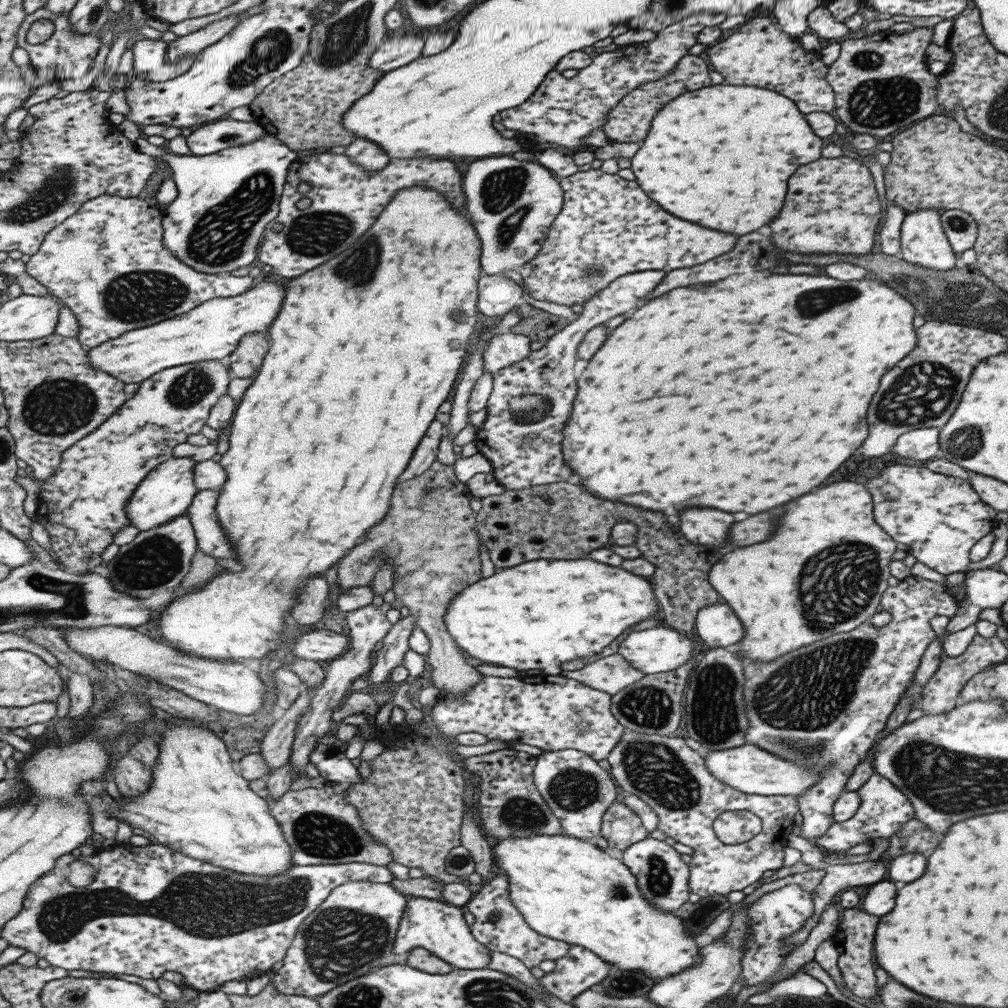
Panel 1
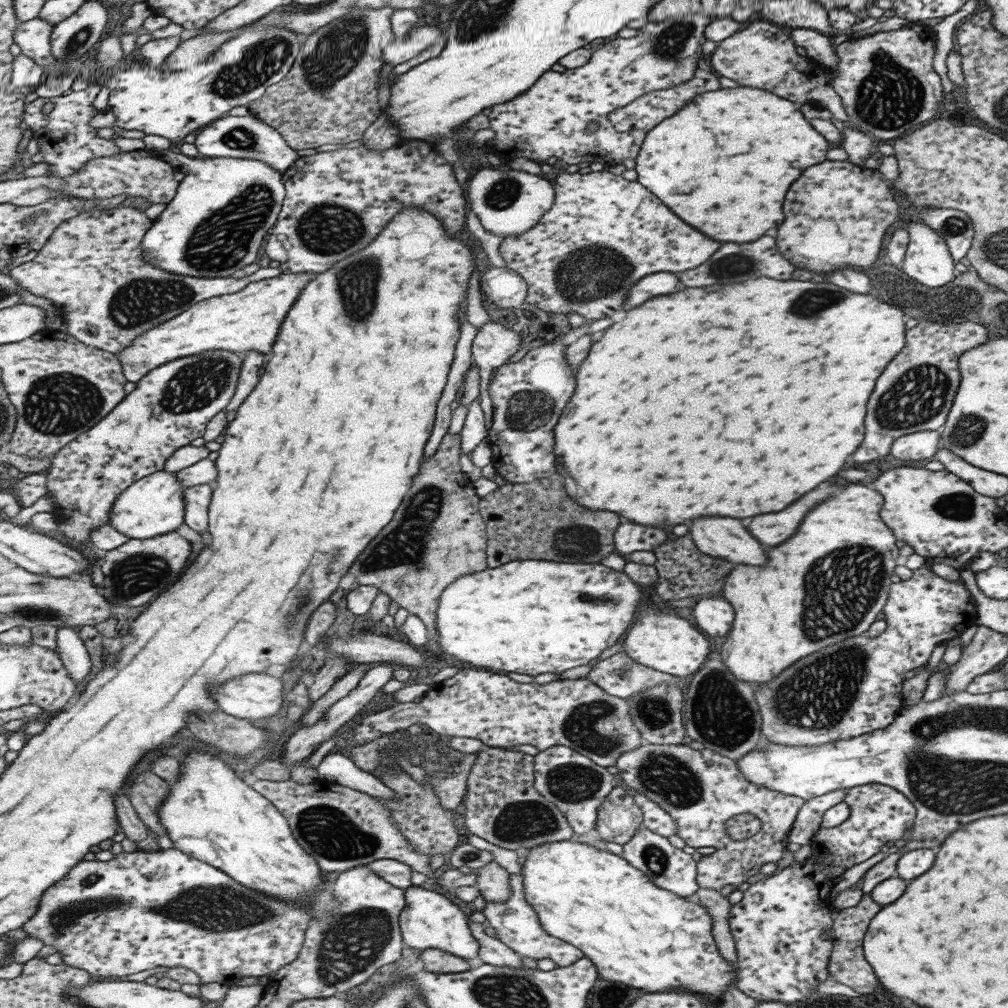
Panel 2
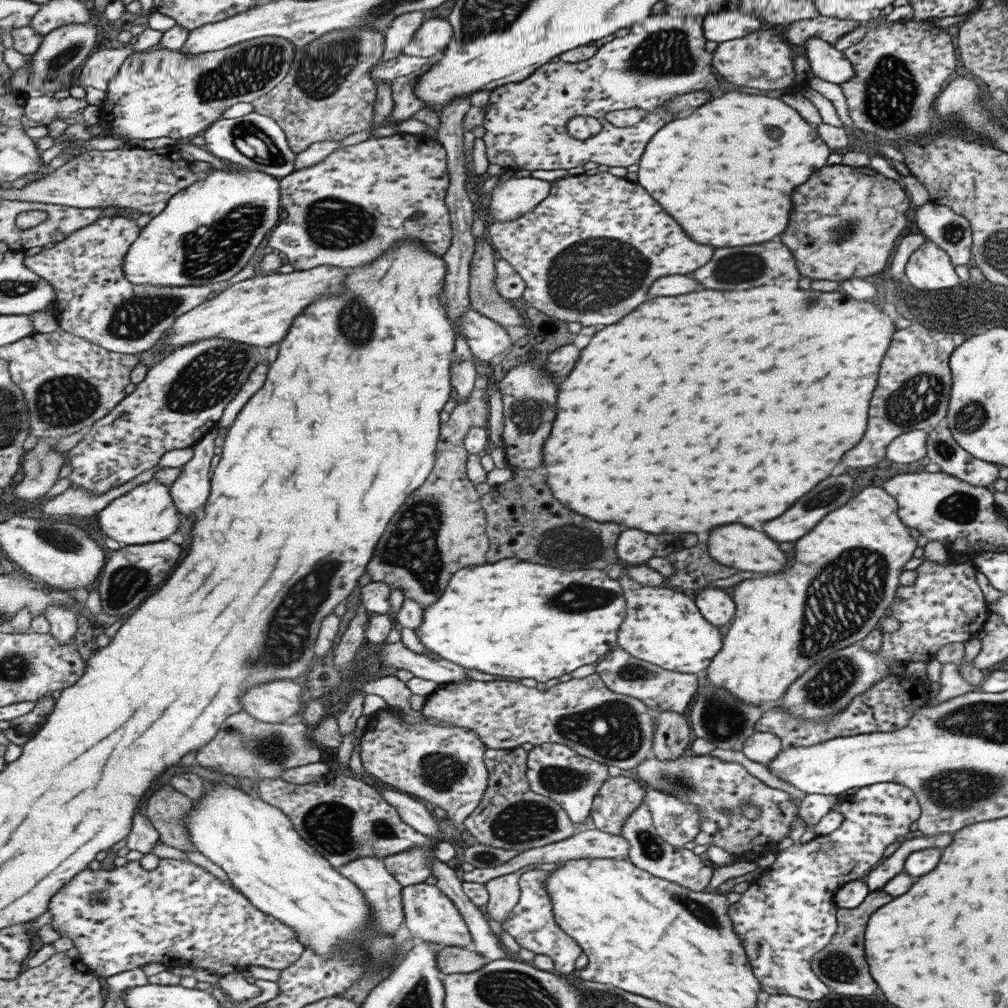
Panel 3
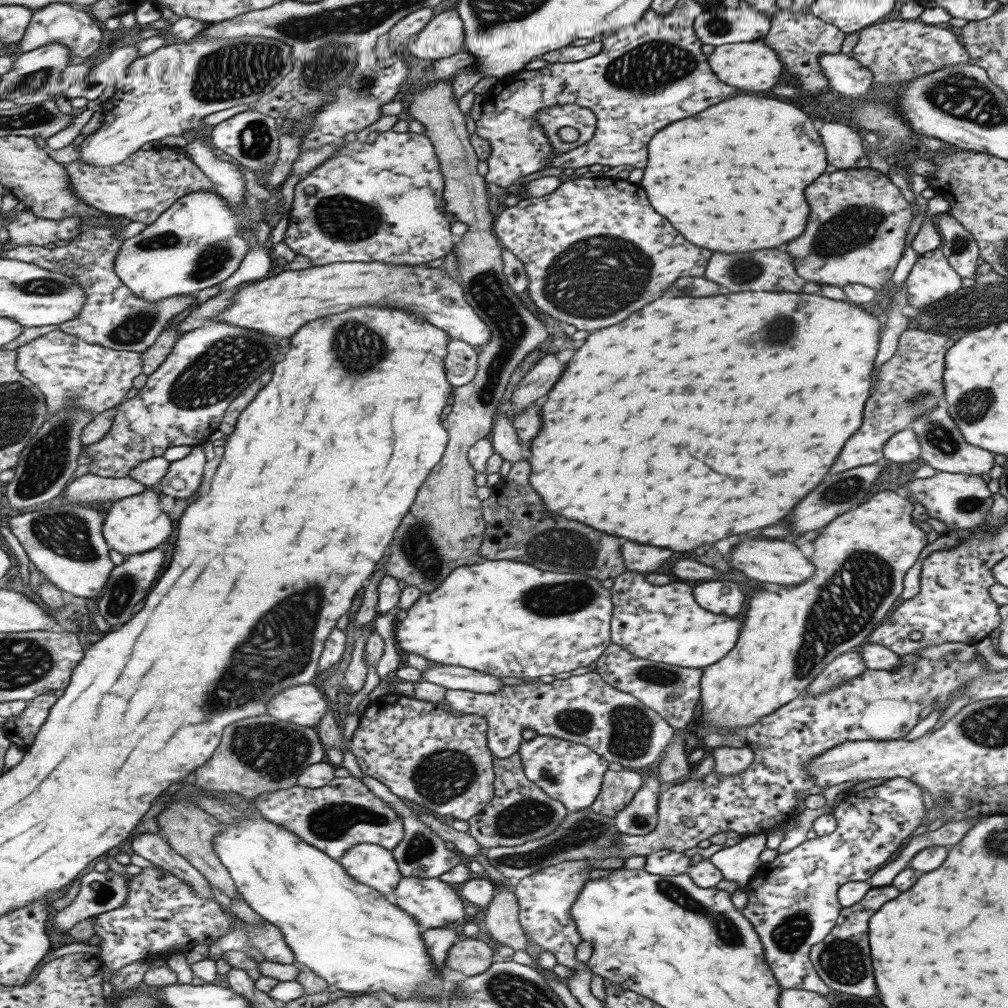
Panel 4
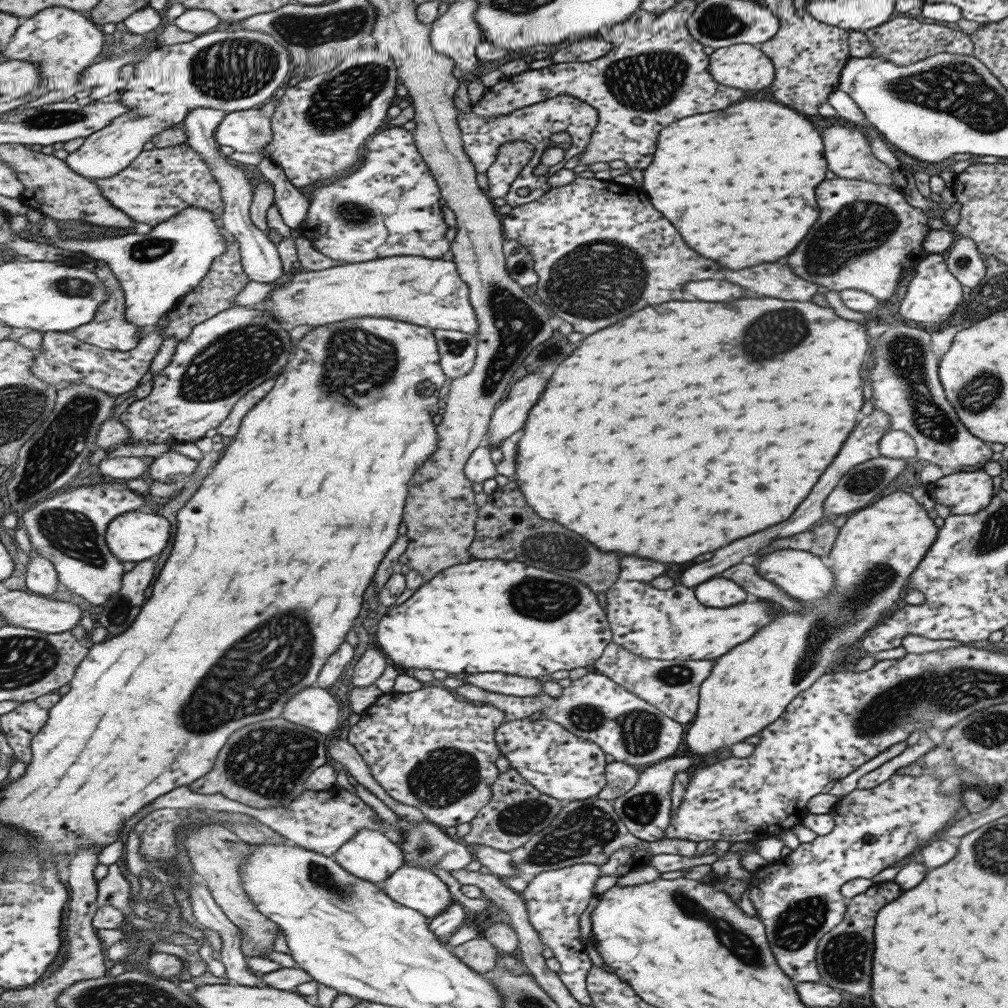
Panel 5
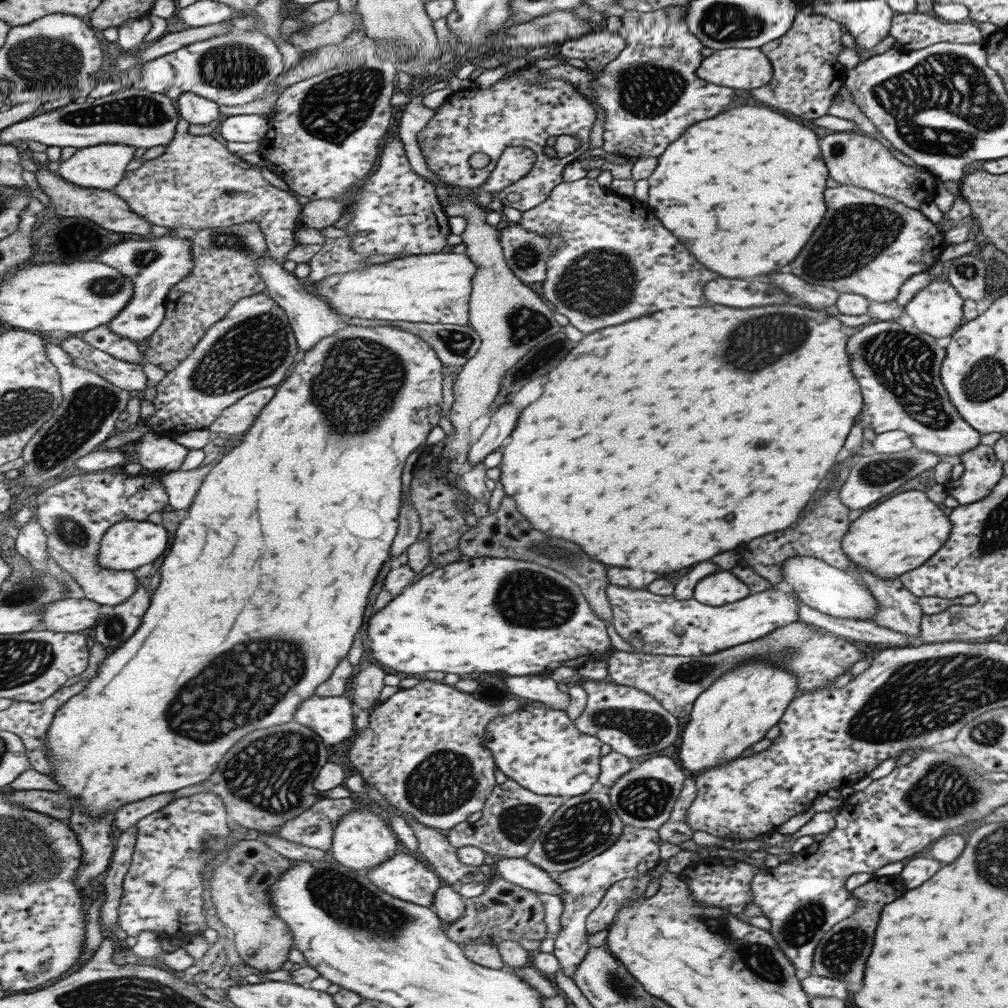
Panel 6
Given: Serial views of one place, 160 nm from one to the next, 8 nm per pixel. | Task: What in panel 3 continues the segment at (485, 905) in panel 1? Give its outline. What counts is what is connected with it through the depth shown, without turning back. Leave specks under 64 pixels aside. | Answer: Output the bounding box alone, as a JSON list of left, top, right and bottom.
[501,869,583,975]

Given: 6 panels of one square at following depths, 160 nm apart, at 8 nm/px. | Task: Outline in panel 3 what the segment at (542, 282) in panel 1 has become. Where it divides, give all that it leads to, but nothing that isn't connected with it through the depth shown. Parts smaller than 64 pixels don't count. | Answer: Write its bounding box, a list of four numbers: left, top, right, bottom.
[487,171,713,328]

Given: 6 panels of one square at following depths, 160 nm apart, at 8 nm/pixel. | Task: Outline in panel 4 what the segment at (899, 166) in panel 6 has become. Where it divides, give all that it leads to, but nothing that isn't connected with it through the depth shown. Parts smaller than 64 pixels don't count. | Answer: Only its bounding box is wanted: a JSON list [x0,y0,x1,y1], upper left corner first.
[818,122,864,170]

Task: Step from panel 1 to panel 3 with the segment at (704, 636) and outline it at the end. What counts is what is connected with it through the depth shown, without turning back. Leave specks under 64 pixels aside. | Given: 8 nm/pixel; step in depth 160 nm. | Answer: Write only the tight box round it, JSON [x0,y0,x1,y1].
[692,587,735,626]

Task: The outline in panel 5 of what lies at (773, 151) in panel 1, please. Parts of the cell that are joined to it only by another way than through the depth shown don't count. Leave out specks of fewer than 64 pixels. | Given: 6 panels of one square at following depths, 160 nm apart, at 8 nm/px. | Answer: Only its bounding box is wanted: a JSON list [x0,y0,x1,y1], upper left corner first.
[642,100,825,270]

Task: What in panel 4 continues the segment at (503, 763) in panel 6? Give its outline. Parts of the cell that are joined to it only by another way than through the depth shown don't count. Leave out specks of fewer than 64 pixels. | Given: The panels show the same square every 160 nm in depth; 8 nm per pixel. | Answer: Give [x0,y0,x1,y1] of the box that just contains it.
[519,735,608,812]

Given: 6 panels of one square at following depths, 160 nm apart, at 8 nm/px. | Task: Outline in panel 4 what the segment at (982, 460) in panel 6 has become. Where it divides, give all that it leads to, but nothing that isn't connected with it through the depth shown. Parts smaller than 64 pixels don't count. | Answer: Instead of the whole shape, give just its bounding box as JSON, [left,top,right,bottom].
[903,472,992,530]

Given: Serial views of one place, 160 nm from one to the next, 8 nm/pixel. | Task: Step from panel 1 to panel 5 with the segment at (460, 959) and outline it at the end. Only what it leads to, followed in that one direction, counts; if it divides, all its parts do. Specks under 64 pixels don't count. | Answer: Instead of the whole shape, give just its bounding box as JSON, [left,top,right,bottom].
[381,864,454,920]

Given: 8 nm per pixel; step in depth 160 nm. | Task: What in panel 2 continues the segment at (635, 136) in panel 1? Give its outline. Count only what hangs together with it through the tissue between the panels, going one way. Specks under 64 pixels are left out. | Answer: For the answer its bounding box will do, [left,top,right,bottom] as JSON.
[606,70,719,133]

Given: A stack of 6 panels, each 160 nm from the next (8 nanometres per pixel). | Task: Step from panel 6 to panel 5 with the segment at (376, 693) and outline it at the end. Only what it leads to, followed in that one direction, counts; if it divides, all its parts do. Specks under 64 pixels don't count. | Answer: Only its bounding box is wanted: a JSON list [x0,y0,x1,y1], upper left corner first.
[352,646,391,687]

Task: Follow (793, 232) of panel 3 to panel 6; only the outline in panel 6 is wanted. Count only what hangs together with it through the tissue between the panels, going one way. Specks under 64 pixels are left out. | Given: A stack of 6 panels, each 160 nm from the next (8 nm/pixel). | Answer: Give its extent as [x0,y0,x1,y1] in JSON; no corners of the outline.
[789,185,946,301]

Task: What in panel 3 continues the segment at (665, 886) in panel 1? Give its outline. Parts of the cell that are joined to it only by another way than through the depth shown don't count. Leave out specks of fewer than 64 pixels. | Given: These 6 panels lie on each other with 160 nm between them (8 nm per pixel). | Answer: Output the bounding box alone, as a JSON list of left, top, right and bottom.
[619,802,713,892]

